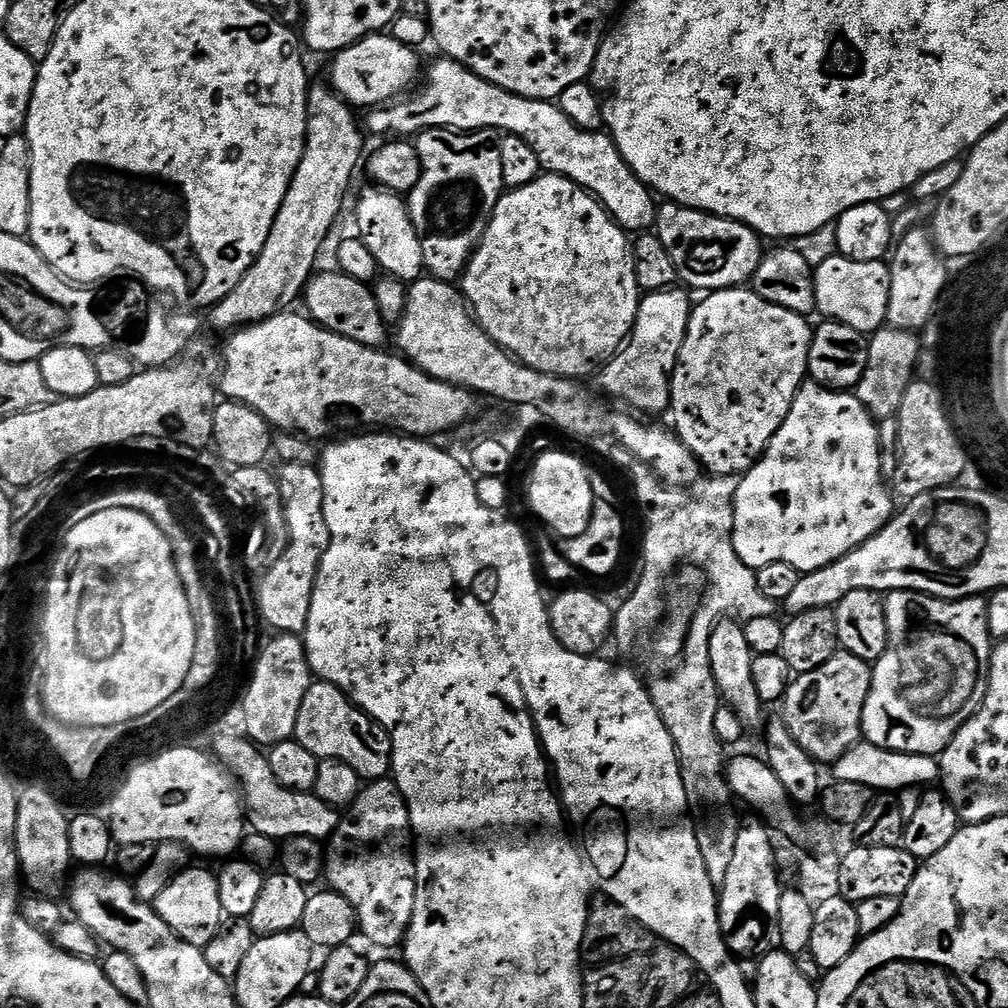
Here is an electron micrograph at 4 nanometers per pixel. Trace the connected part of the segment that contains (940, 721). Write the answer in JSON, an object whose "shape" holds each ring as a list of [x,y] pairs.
{"shape":[[[892,590],[887,593],[884,609],[886,610],[886,626],[888,627],[890,647],[880,655],[879,660],[875,661],[872,668],[872,685],[868,691],[866,706],[862,710],[862,722],[860,723],[860,731],[867,743],[891,752],[939,757],[940,753],[946,750],[946,746],[952,741],[957,730],[980,709],[986,698],[988,671],[990,670],[994,647],[994,637],[990,634],[990,626],[988,625],[988,601],[980,594],[952,598],[956,600],[939,600],[936,596],[939,595],[929,594],[924,590]]]}

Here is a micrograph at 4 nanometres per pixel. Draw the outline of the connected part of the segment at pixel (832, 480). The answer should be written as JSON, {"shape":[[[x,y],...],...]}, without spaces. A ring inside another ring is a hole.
{"shape":[[[815,382],[801,384],[790,414],[768,443],[767,450],[754,467],[740,476],[733,501],[732,540],[734,550],[746,566],[758,569],[770,566],[770,562],[790,562],[801,574],[822,570],[888,525],[894,515],[894,496],[886,483],[885,472],[880,469],[877,425],[851,391],[833,390]]]}

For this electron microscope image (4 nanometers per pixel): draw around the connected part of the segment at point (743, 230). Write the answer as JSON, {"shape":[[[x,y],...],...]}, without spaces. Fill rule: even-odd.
{"shape":[[[671,202],[659,205],[654,232],[662,246],[666,246],[666,257],[670,264],[672,260],[677,274],[685,280],[683,283],[689,289],[701,288],[704,294],[747,285],[766,255],[765,249],[760,249],[761,237],[753,228],[739,224],[737,220],[695,212],[693,208]]]}

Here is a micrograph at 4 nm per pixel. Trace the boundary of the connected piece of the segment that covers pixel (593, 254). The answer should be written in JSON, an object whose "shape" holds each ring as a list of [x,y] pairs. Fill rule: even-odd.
{"shape":[[[541,174],[534,182],[530,182],[521,188],[505,191],[500,197],[498,206],[492,215],[492,221],[488,224],[486,234],[481,238],[468,263],[462,277],[462,295],[480,329],[505,352],[511,352],[521,364],[530,366],[539,372],[554,374],[555,376],[567,376],[569,378],[585,378],[604,367],[621,348],[624,347],[632,328],[636,324],[636,315],[640,309],[642,291],[640,292],[640,280],[638,269],[632,257],[633,245],[630,243],[629,233],[625,232],[615,220],[609,216],[603,204],[585,188],[579,188],[572,180],[564,176]]]}

